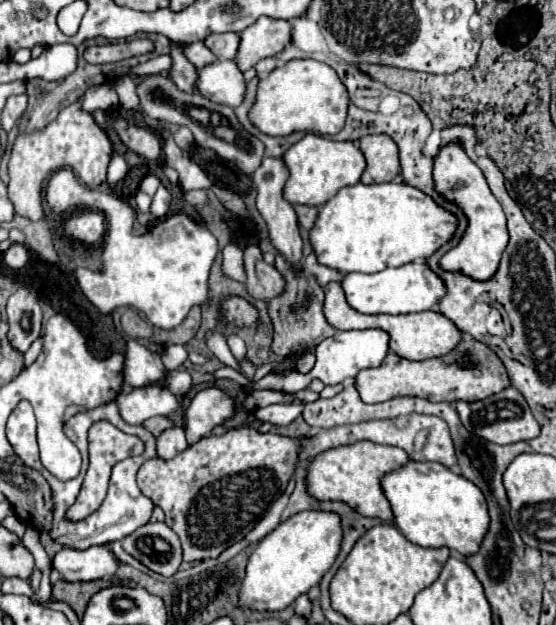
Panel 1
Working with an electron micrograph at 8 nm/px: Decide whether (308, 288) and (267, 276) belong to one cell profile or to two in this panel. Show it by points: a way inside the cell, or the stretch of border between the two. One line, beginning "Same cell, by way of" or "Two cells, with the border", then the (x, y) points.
Two cells, with the border (267, 302), (283, 293), (285, 287), (284, 278), (274, 267), (274, 264)

